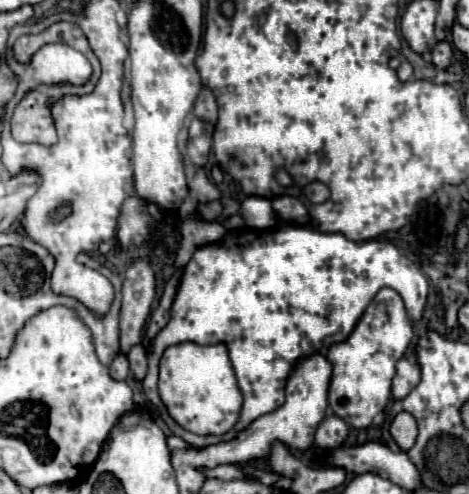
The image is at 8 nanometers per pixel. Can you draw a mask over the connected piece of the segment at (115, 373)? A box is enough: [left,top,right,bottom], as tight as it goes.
[110,354,128,380]

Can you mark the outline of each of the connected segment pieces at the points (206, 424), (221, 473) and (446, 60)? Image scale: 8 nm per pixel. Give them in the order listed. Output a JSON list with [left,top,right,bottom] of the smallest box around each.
[[158,342,242,434],[200,466,246,478],[432,42,452,68]]

